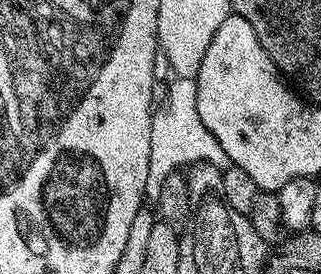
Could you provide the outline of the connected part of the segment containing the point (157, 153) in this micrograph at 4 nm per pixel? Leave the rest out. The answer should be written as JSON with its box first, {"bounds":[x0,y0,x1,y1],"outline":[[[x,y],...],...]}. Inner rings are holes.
{"bounds":[144,77,229,200],"outline":[[[173,77],[166,89],[164,103],[155,107],[150,128],[150,164],[144,192],[152,200],[158,198],[163,181],[184,168],[182,166],[191,168],[197,164],[207,164],[224,168],[229,165],[226,152],[222,152],[222,144],[218,144],[218,140],[198,116],[196,79]]]}

